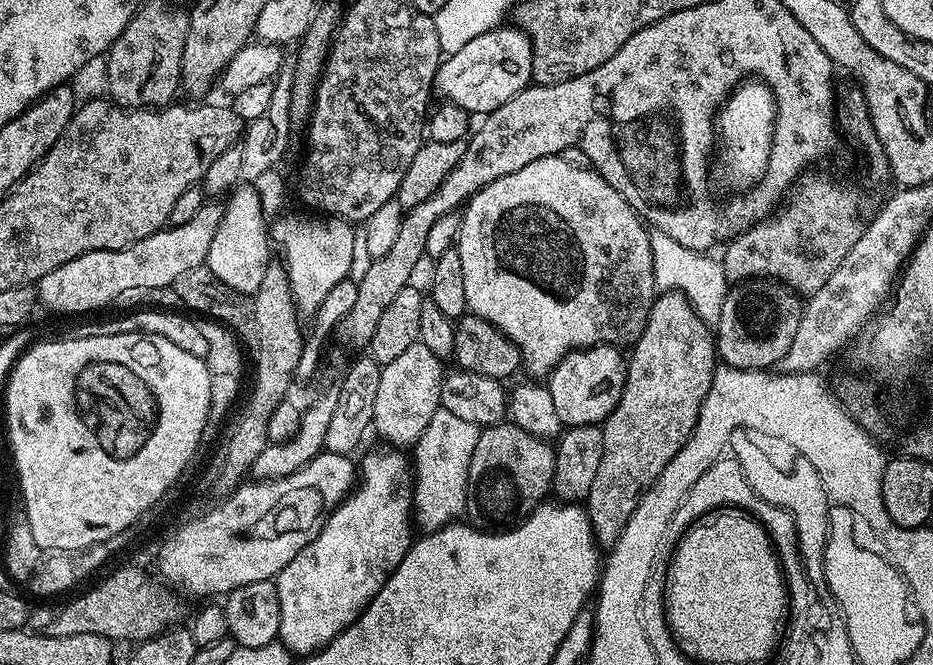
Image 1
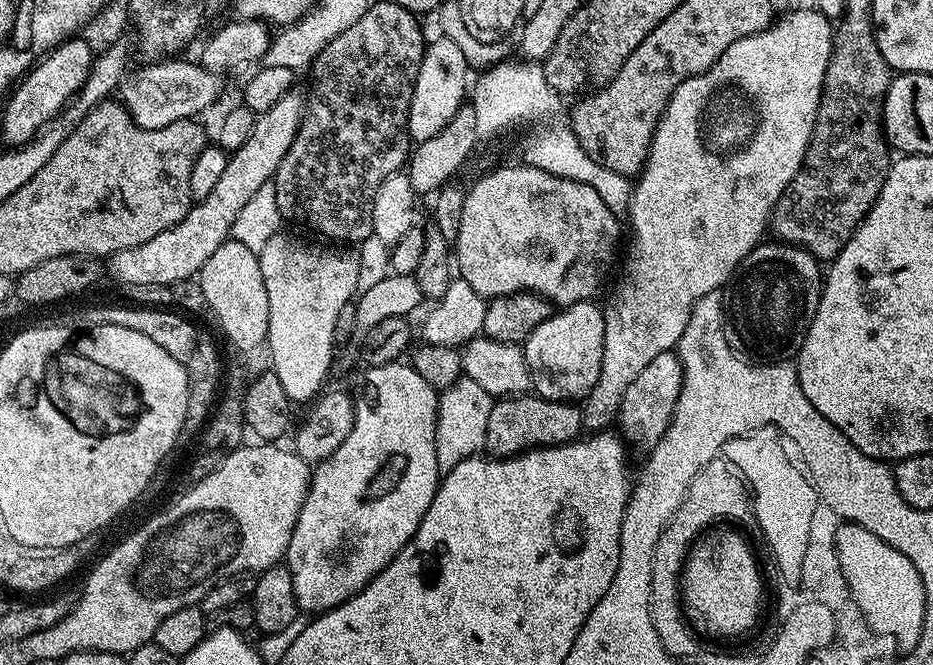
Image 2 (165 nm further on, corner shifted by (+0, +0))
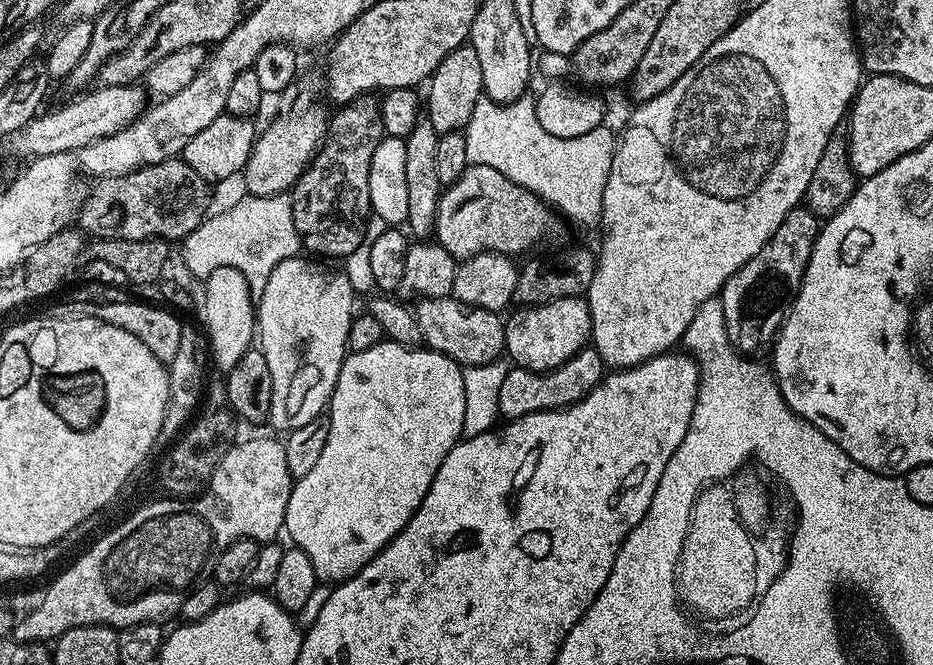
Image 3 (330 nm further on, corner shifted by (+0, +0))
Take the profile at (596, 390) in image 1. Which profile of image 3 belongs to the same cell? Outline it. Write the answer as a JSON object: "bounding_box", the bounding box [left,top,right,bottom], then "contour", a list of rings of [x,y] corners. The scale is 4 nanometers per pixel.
{"bounding_box":[504,296,592,372],"contour":[[[584,296],[558,298],[554,302],[520,306],[515,310],[517,312],[507,313],[504,322],[504,352],[515,367],[528,368],[532,372],[553,372],[558,366],[574,358],[574,354],[578,354],[589,343],[592,334],[592,319],[588,301]]]}

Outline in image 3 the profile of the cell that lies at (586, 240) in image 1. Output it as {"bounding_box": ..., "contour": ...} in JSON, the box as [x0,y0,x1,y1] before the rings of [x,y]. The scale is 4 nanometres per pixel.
{"bounding_box":[434,164,554,262],"contour":[[[469,164],[462,178],[458,178],[458,182],[447,185],[441,191],[434,240],[435,243],[445,248],[457,262],[469,260],[471,256],[477,256],[483,252],[500,252],[504,256],[520,258],[528,254],[523,254],[523,252],[530,251],[535,244],[542,243],[551,234],[552,215],[554,215],[553,209],[548,204],[530,190],[506,178],[506,174],[498,174],[498,170],[490,166]]]}

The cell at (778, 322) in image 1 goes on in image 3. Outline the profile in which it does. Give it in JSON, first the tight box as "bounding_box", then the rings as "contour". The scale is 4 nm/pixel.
{"bounding_box":[718,206,818,353],"contour":[[[807,206],[790,210],[766,246],[762,246],[750,262],[746,262],[724,283],[718,303],[720,310],[726,314],[726,334],[737,352],[767,353],[771,349],[788,311],[792,309],[802,278],[808,275],[806,266],[810,262],[810,254],[815,252],[817,231],[818,217]]]}

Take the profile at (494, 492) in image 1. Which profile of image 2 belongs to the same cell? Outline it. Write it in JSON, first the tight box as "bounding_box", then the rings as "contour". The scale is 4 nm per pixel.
{"bounding_box":[486,394,584,458],"contour":[[[535,394],[505,396],[497,399],[490,410],[490,423],[486,426],[487,455],[492,458],[518,456],[531,448],[550,444],[568,444],[581,435],[584,413],[575,403],[566,400],[544,400]]]}

